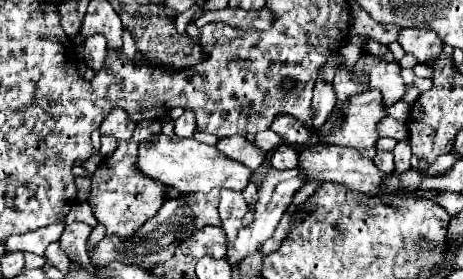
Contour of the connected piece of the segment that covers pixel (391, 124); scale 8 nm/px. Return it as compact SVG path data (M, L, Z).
M391 116L383 118L383 120L377 124L377 132L379 132L381 136L391 136L391 138L395 138L395 140L405 140L405 138L407 138L407 126L405 126L405 122L399 122L399 120L391 118Z

